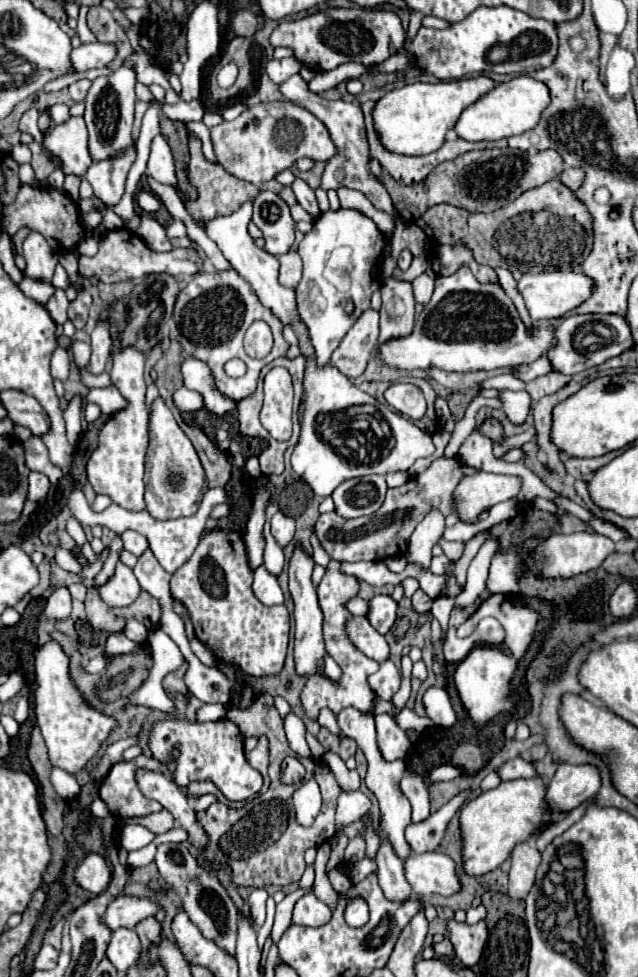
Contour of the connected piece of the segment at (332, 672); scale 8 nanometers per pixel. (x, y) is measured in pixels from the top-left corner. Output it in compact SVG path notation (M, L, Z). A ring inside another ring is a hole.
M325 656L325 660L323 660L323 674L327 678L331 678L331 680L339 680L341 678L342 670L331 656Z

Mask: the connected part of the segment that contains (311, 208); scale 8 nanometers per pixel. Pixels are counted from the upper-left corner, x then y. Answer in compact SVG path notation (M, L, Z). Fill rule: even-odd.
M295 176L291 188L293 188L295 196L297 196L297 202L299 202L299 204L309 212L309 214L313 214L313 216L317 218L321 212L319 212L319 208L317 208L317 200L315 200L313 190L311 190L311 188L309 188L309 186L299 178L299 176Z

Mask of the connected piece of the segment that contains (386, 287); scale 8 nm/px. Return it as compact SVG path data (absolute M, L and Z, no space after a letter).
M387 278L381 284L381 336L379 342L387 338L411 334L415 316L415 298L411 284L397 278Z

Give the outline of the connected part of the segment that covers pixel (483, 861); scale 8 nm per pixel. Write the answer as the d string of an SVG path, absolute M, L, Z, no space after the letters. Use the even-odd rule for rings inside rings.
M541 776L517 778L501 782L497 788L481 792L477 798L467 802L461 810L461 832L463 832L463 866L471 876L479 876L495 870L505 862L519 842L527 842L535 832L555 824L567 816L567 812L551 810L545 802L545 782Z

